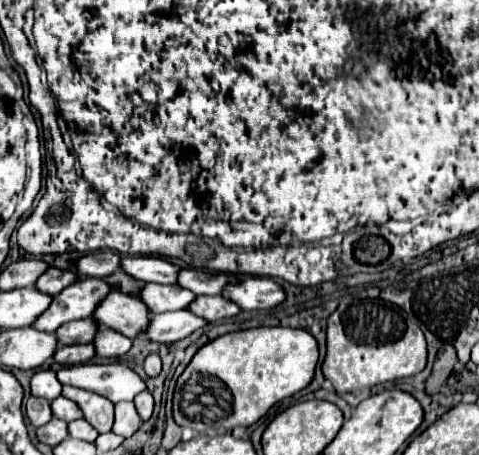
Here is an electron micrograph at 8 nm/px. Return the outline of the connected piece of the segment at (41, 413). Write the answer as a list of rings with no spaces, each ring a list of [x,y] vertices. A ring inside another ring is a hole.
[[[30,396],[28,402],[26,402],[26,416],[28,416],[28,420],[30,420],[36,428],[48,424],[50,418],[52,418],[50,402],[46,402],[46,400],[42,400],[42,398],[36,398],[36,396]]]

